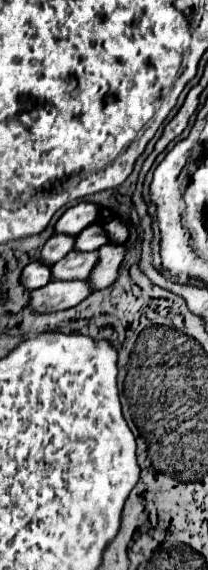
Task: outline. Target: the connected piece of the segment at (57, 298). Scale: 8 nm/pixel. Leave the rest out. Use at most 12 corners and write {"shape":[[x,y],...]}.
{"shape":[[51,281],[31,291],[29,309],[53,313],[91,293],[87,281]]}

